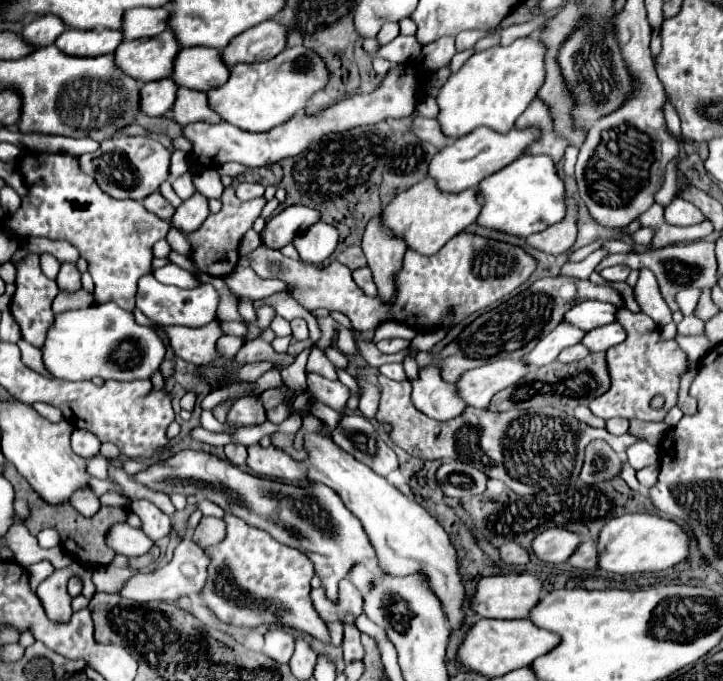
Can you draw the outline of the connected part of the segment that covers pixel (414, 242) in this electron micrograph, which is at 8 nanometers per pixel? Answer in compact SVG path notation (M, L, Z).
M425 177L411 189L399 193L383 211L383 221L409 243L409 249L415 249L421 255L437 253L451 237L467 229L479 217L483 201L477 189L465 189L461 193L445 193L437 187L433 177Z

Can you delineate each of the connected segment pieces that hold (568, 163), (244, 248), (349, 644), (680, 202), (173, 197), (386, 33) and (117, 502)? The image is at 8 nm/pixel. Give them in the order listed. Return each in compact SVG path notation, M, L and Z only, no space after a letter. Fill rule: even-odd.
M569 145L567 151L565 151L565 165L563 165L563 171L567 177L573 175L573 167L575 167L575 161L577 161L577 153L579 153L579 147L577 145Z
M251 228L244 235L241 243L239 245L239 255L247 256L250 252L256 249L259 245L261 245L261 238L259 234L257 234L253 228Z
M343 623L343 659L345 661L363 659L363 645L359 641L359 629L347 623Z
M675 197L671 201L671 205L665 207L665 219L671 225L681 225L681 227L689 227L689 225L697 225L701 221L705 221L705 215L689 201Z
M165 181L165 183L161 185L159 193L161 193L161 195L163 195L163 197L165 197L165 199L175 207L175 209L181 205L181 199L179 199L179 197L177 197L177 193L171 189L171 183L169 183L169 181Z
M387 23L387 25L383 25L383 29L379 31L377 39L381 41L381 45L385 45L385 43L393 41L397 35L399 35L399 23Z
M105 493L99 498L102 506L123 507L129 509L129 499L119 493Z

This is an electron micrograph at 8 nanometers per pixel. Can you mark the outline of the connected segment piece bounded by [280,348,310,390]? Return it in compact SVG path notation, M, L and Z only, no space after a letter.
M310 348L305 349L289 367L280 371L284 384L291 390L305 390L307 388L305 368L309 353Z

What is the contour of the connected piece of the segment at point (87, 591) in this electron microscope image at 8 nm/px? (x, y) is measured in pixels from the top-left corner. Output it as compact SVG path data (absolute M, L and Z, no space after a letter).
M74 561L67 569L59 569L53 572L51 577L47 577L39 587L39 599L43 607L47 609L49 619L53 621L67 621L71 617L71 595L67 593L67 581L77 575L81 577L83 585L83 595L91 599L95 595L95 585L92 581L93 569L85 565L80 565L79 561Z

